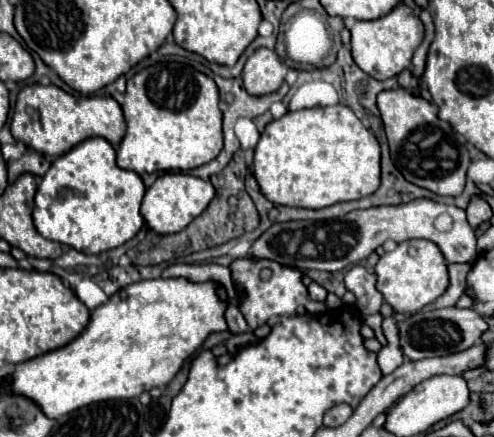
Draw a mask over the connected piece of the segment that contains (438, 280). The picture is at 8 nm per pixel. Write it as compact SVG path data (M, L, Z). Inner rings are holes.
M406 240L406 242L400 242L396 250L386 252L378 260L374 272L378 276L376 288L382 292L384 300L396 312L406 312L406 314L414 314L416 310L422 310L424 306L432 304L450 286L446 260L440 254L440 248L434 242L428 242L428 240Z

